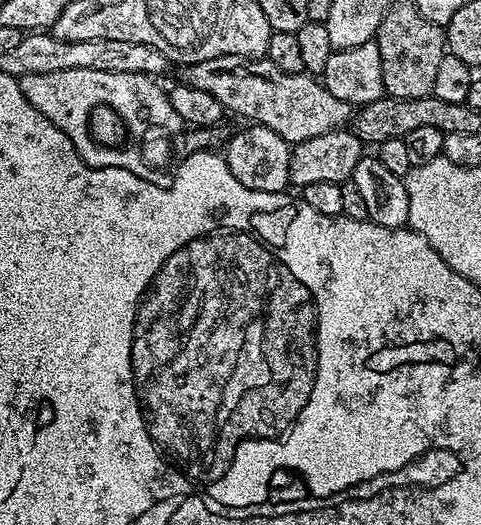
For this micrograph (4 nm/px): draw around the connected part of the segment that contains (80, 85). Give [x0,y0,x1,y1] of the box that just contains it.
[19,70,181,168]

